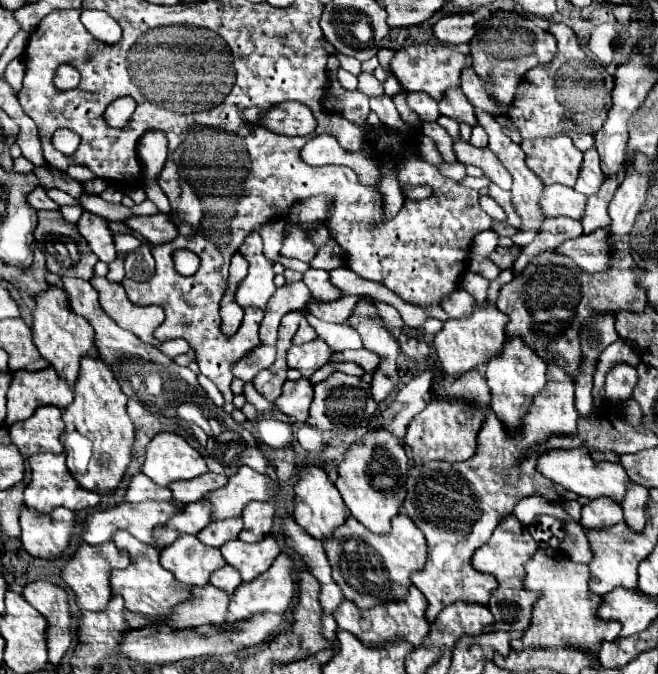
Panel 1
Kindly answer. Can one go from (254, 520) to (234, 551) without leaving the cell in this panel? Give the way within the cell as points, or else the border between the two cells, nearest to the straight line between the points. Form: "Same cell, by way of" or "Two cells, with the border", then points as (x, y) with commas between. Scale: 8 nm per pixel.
Two cells, with the border (238, 539), (241, 542), (246, 543), (262, 542), (271, 533)

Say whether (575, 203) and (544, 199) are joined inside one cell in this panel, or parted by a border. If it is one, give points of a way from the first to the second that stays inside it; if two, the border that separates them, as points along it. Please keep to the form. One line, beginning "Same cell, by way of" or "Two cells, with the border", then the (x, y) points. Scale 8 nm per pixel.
Same cell, by way of (561, 197)

